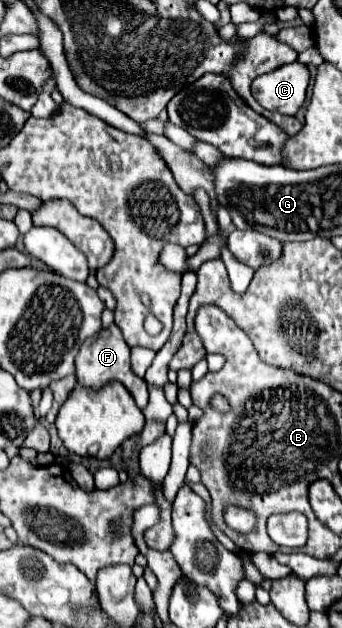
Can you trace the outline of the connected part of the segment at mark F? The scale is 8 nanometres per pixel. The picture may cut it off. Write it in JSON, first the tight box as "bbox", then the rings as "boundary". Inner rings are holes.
{"bbox":[75,324,147,410],"boundary":[[[113,324],[105,330],[101,330],[97,336],[91,336],[83,342],[77,358],[75,358],[75,366],[77,366],[77,382],[81,386],[87,386],[87,388],[93,388],[93,390],[99,390],[103,388],[107,382],[111,380],[117,380],[121,382],[129,394],[133,396],[133,400],[137,402],[137,406],[143,410],[147,406],[147,384],[143,378],[139,378],[133,370],[131,370],[131,362],[129,362],[129,346],[125,344],[123,340],[123,334],[121,330]]]}

